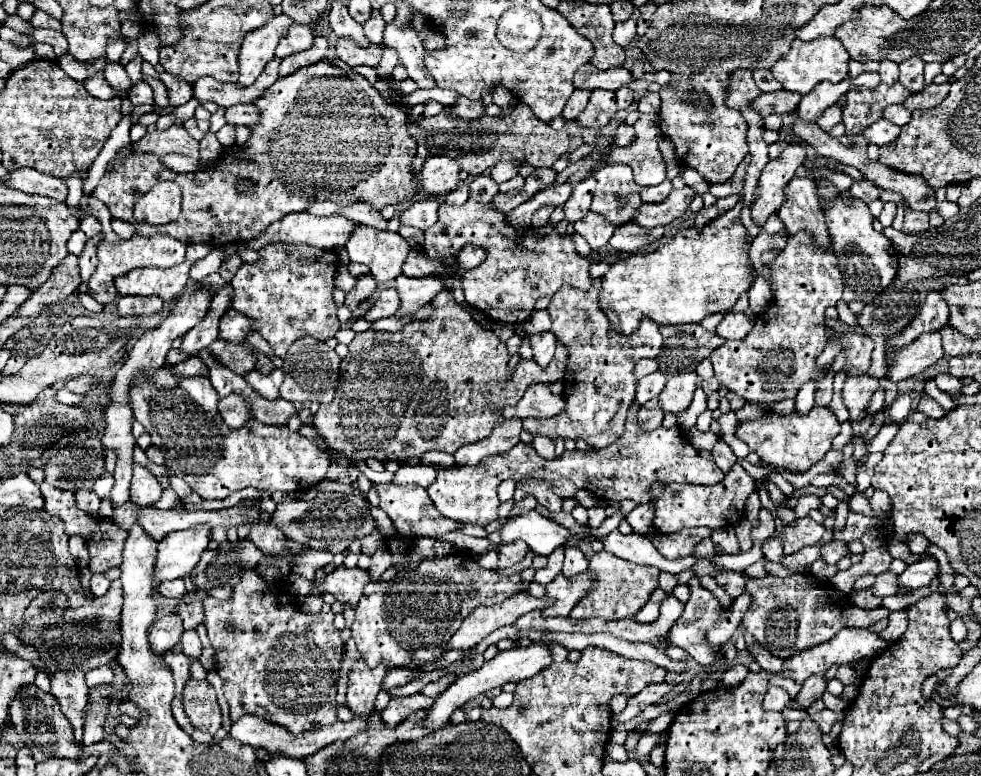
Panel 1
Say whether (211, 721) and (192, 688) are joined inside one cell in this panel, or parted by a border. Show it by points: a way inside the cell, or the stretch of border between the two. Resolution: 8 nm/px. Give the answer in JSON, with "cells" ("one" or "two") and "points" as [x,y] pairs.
{"cells":"one","points":[[207,702]]}

